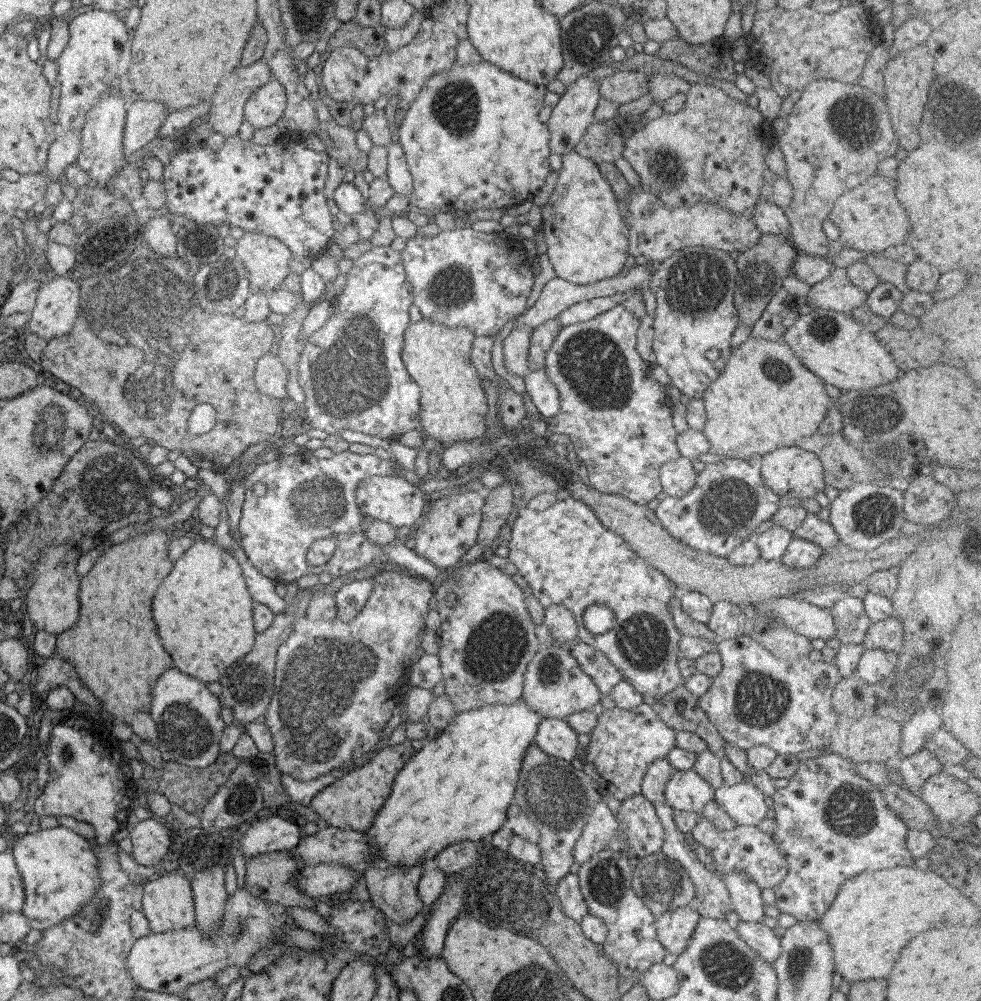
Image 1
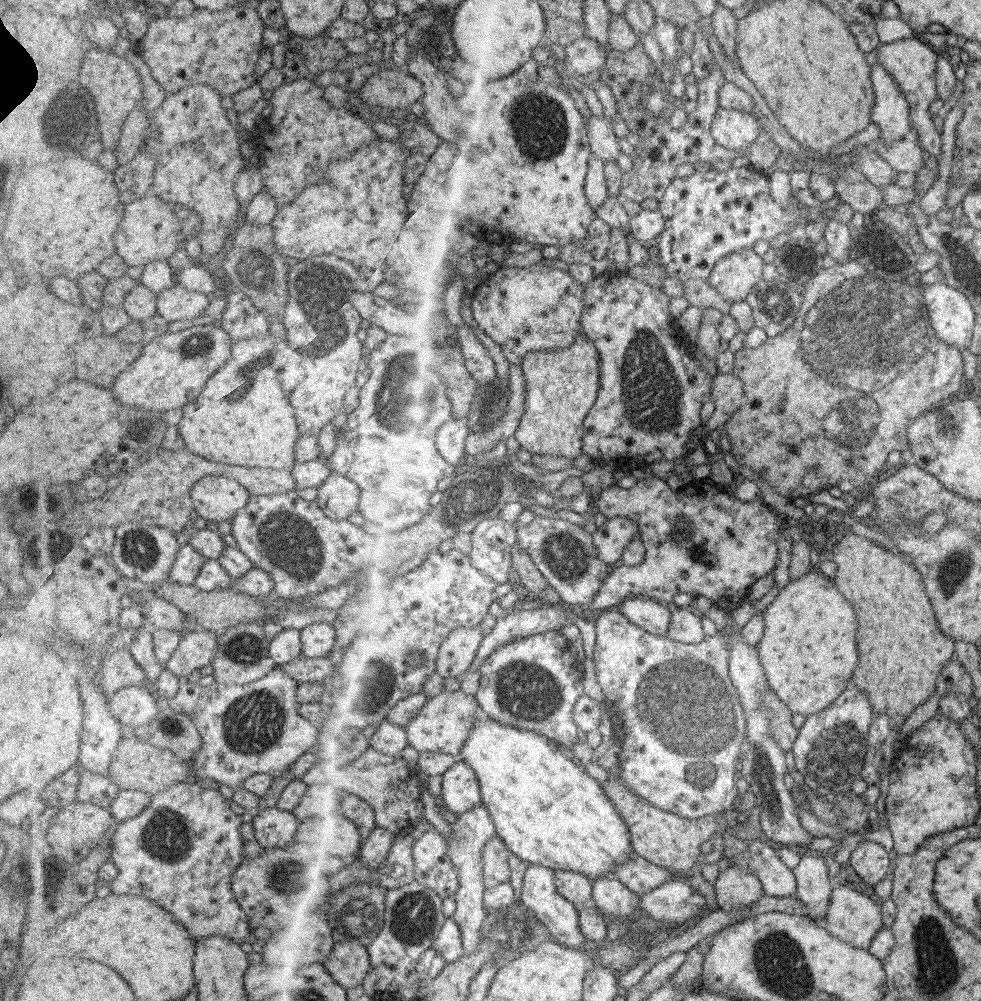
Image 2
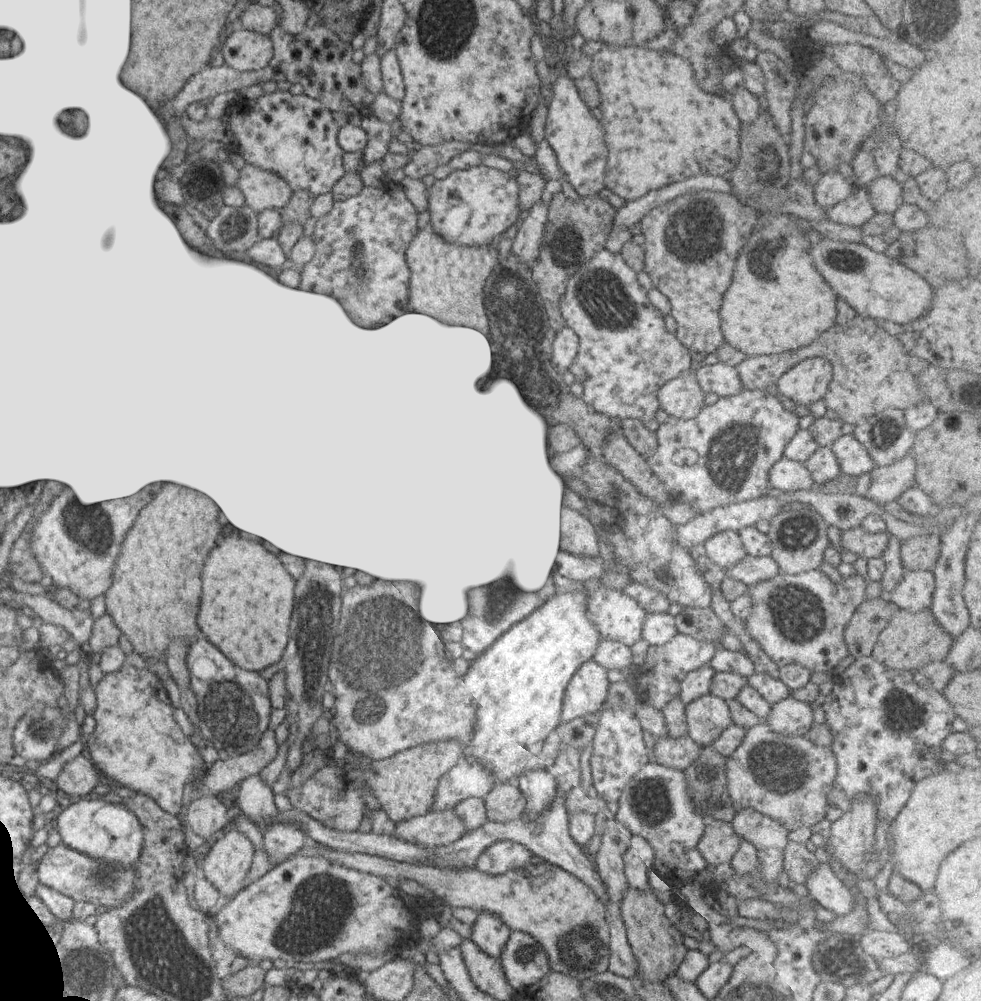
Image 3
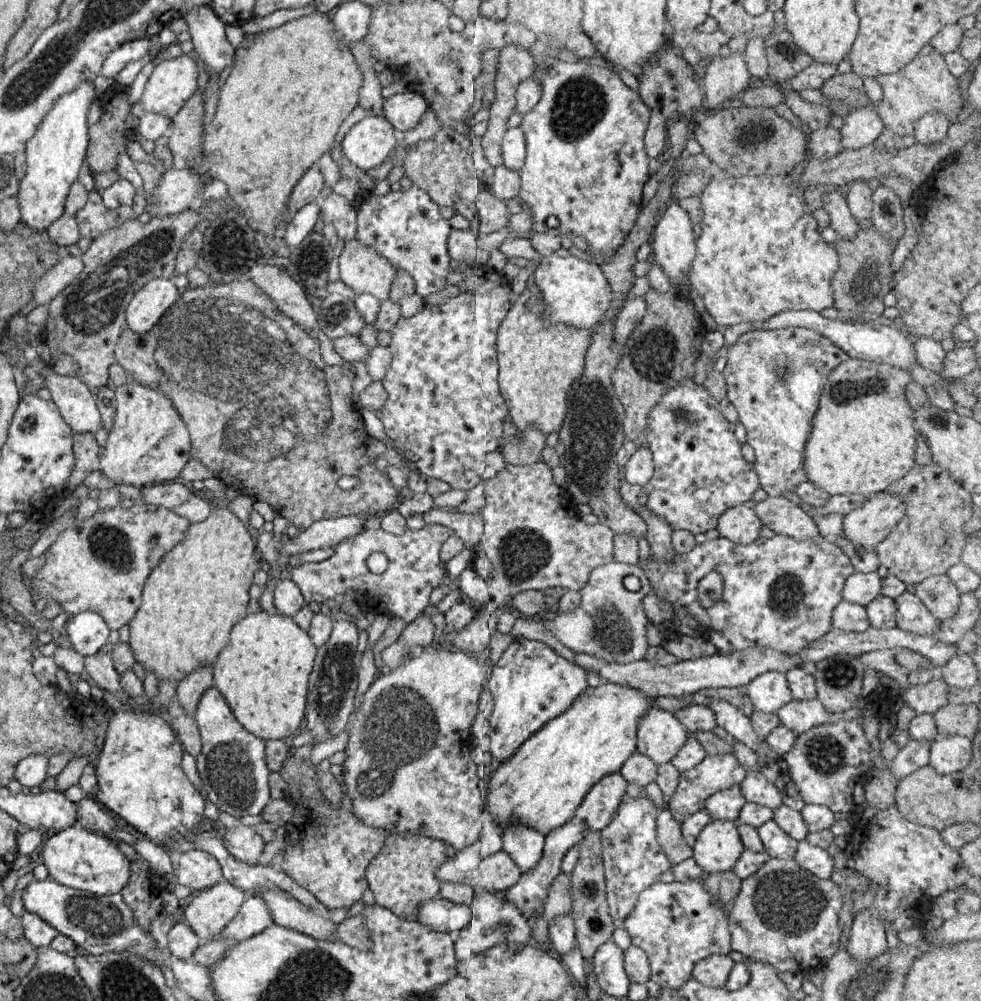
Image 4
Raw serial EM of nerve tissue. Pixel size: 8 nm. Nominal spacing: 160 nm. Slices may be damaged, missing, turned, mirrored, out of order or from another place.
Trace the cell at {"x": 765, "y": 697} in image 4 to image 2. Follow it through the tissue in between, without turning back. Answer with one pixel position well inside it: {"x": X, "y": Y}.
{"x": 316, "y": 640}

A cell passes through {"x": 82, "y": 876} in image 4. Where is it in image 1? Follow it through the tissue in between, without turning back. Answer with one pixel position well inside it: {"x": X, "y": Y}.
{"x": 61, "y": 875}

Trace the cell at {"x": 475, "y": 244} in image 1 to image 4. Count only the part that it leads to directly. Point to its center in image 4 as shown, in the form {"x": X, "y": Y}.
{"x": 577, "y": 295}

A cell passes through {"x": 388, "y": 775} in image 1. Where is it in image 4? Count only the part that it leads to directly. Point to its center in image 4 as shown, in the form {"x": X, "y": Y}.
{"x": 402, "y": 877}

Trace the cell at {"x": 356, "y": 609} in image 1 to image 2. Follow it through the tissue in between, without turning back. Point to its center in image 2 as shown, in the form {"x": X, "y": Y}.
{"x": 652, "y": 617}

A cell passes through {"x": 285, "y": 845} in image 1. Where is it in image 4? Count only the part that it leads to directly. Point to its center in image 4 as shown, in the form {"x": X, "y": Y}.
{"x": 255, "y": 917}

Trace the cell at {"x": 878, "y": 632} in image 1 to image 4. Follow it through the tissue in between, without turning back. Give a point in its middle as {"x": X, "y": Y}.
{"x": 954, "y": 720}

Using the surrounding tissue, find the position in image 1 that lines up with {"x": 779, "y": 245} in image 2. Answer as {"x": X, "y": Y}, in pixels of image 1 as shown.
{"x": 217, "y": 221}

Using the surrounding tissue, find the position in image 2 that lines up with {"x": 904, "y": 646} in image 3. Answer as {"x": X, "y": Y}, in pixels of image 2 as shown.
{"x": 147, "y": 765}

